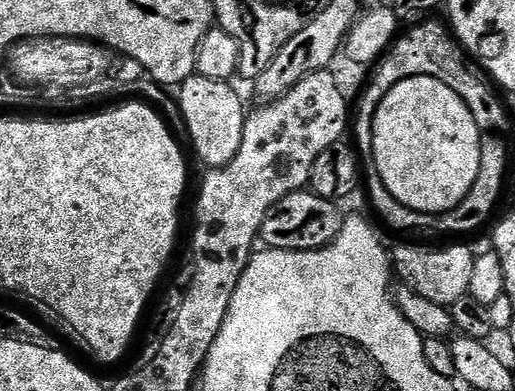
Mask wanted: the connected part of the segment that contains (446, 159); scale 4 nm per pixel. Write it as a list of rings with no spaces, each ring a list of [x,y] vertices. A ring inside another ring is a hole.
[[[414,76],[394,84],[372,117],[372,151],[378,176],[382,176],[382,184],[386,184],[394,200],[419,214],[444,214],[462,204],[470,188],[474,188],[474,180],[478,180],[481,137],[479,124],[458,92],[430,76]]]

